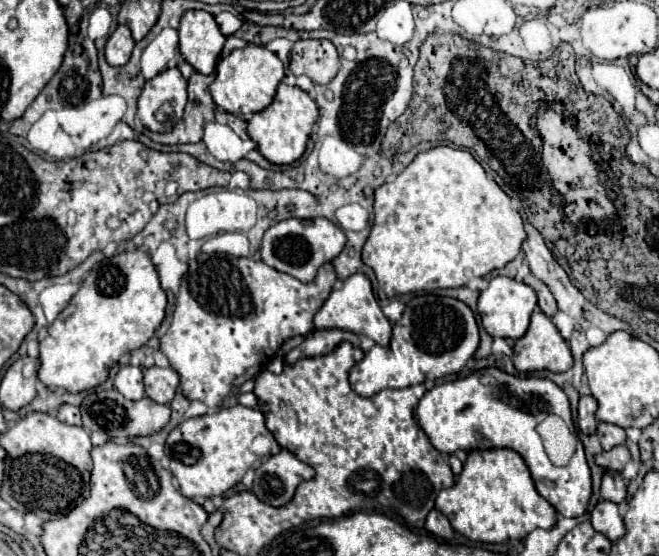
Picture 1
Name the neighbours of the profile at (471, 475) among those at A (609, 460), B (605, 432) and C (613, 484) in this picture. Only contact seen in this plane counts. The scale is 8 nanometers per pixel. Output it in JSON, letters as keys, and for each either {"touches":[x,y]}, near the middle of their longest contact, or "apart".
{"A":"apart","B":"apart","C":"apart"}

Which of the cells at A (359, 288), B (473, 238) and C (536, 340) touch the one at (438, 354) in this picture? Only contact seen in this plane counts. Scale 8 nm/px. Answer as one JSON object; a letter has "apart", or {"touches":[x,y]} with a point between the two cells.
{"A":{"touches":[389,340]},"B":{"touches":[423,291]},"C":"apart"}

